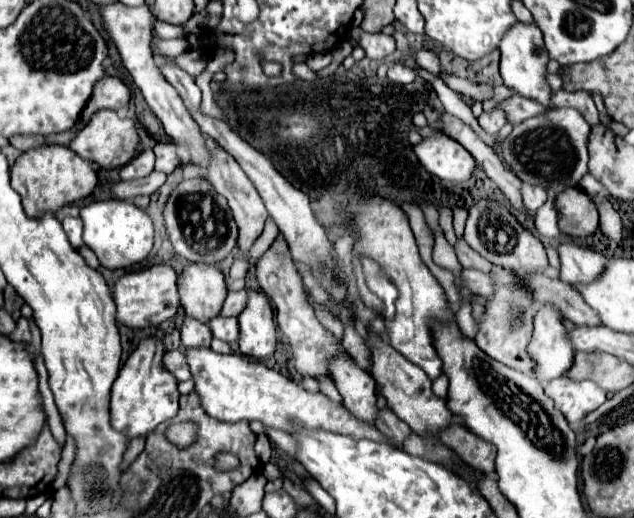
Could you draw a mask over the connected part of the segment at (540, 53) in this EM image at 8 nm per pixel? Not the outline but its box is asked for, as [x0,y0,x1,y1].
[499,22,551,106]

